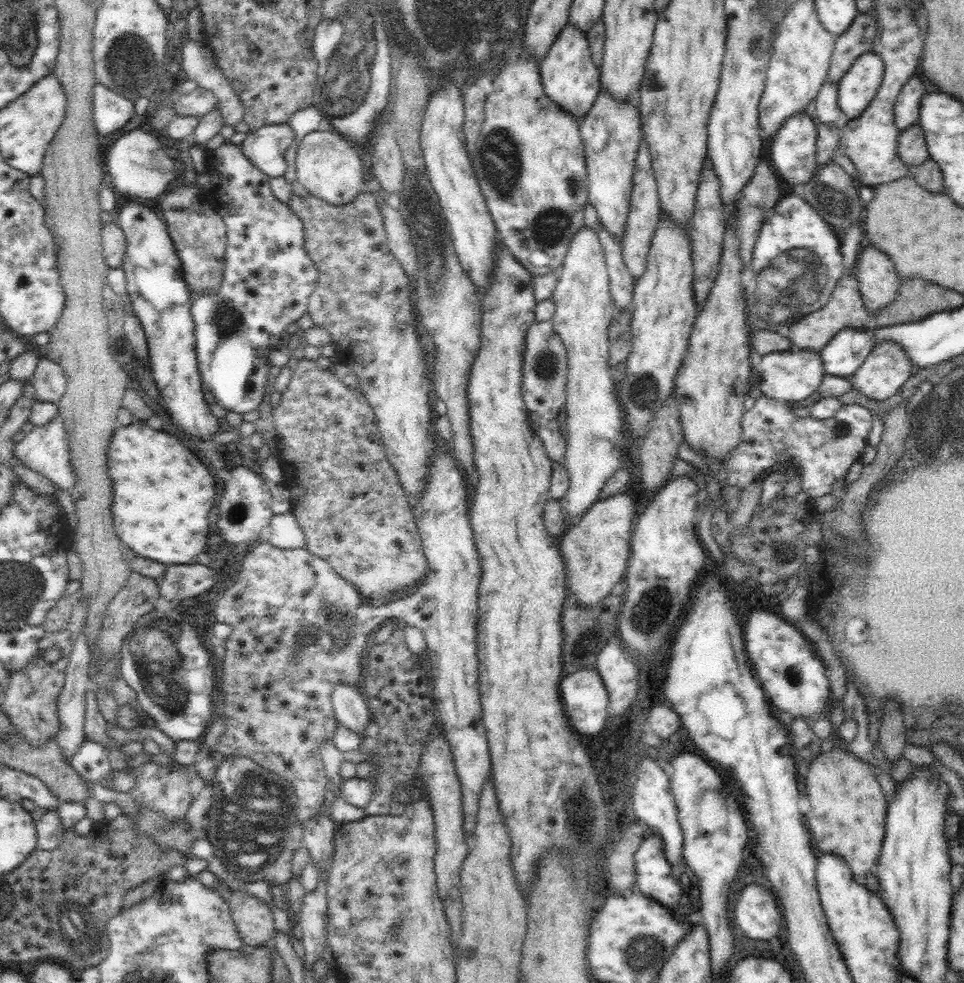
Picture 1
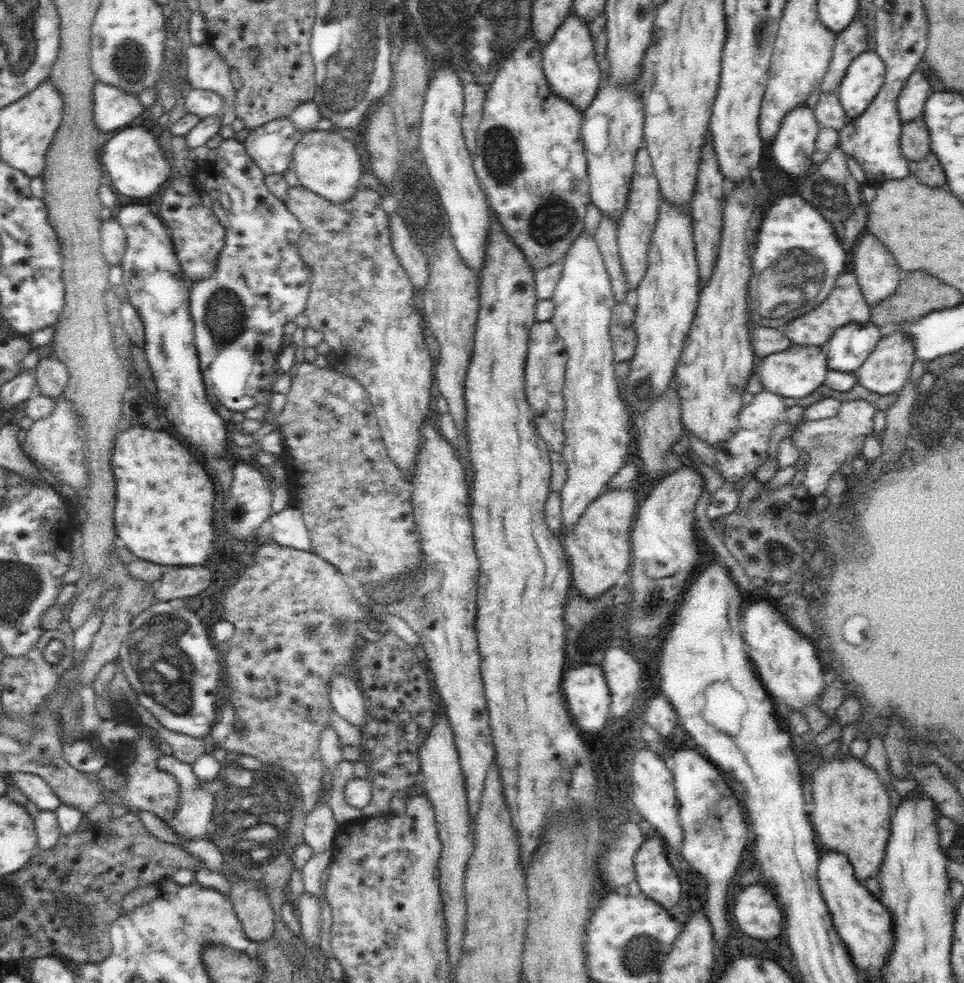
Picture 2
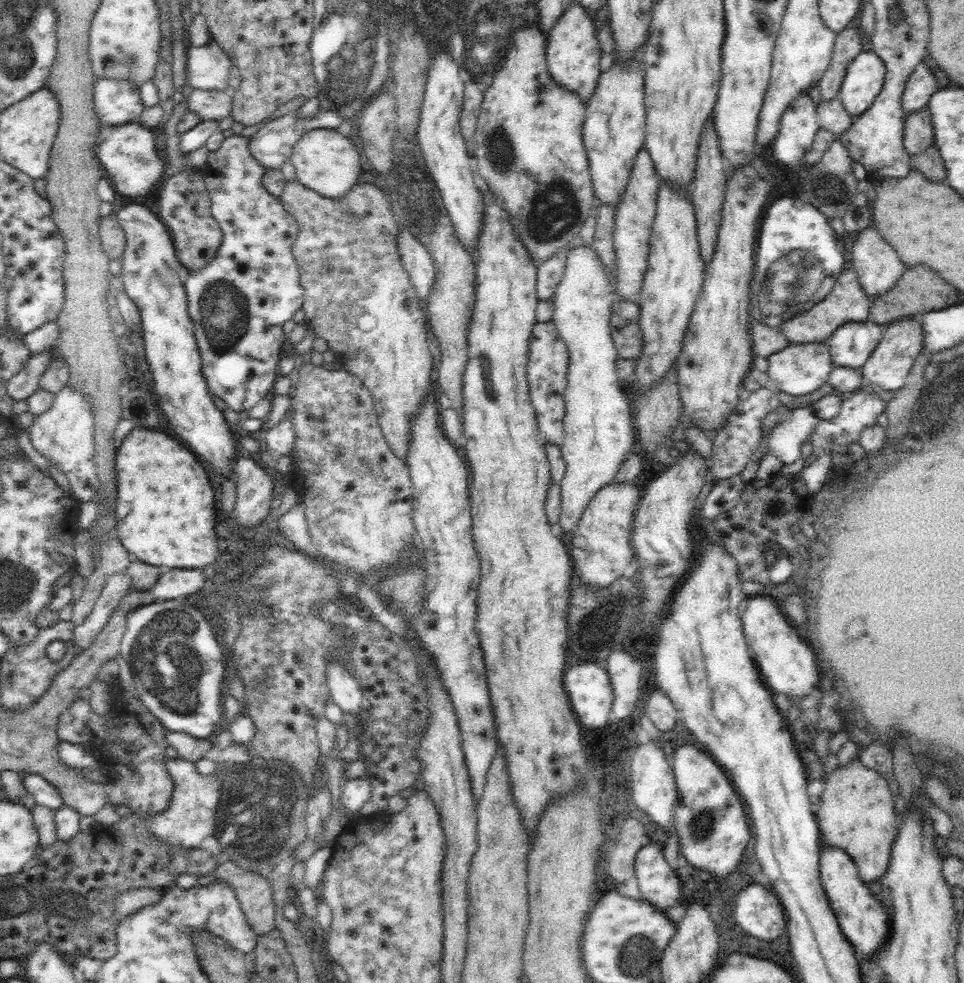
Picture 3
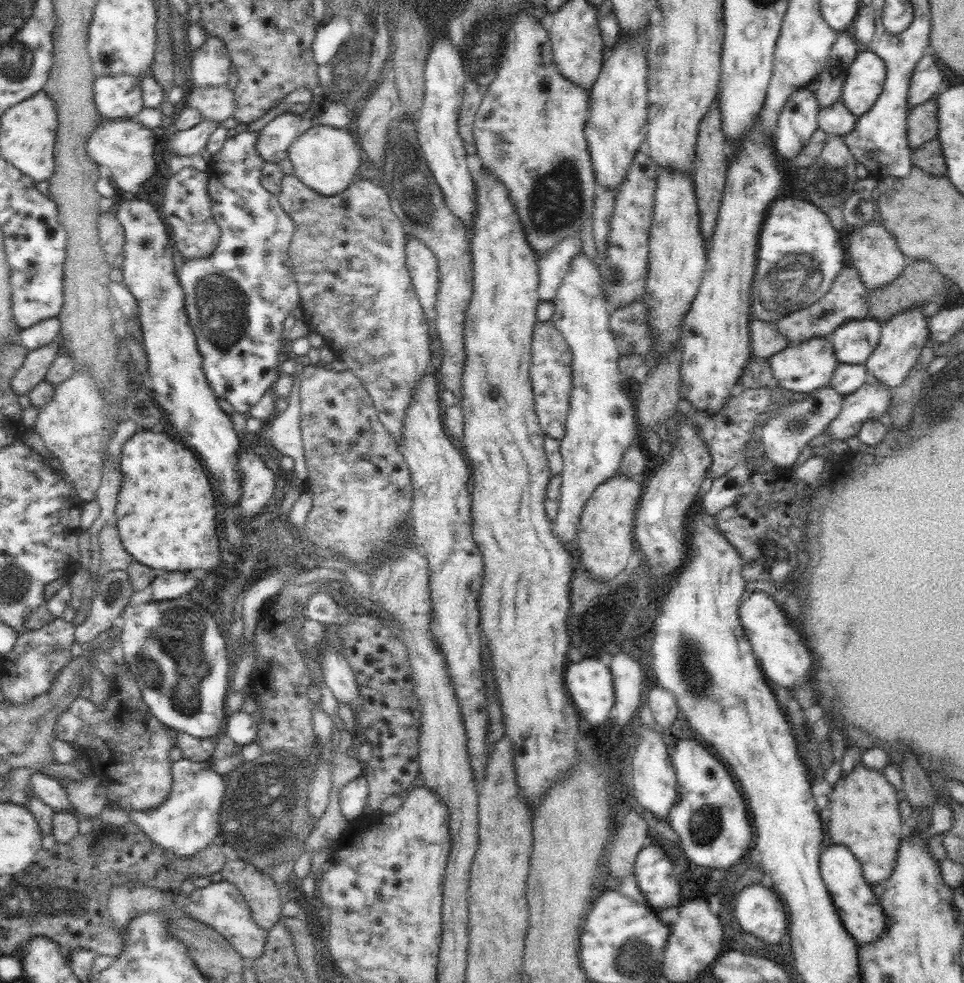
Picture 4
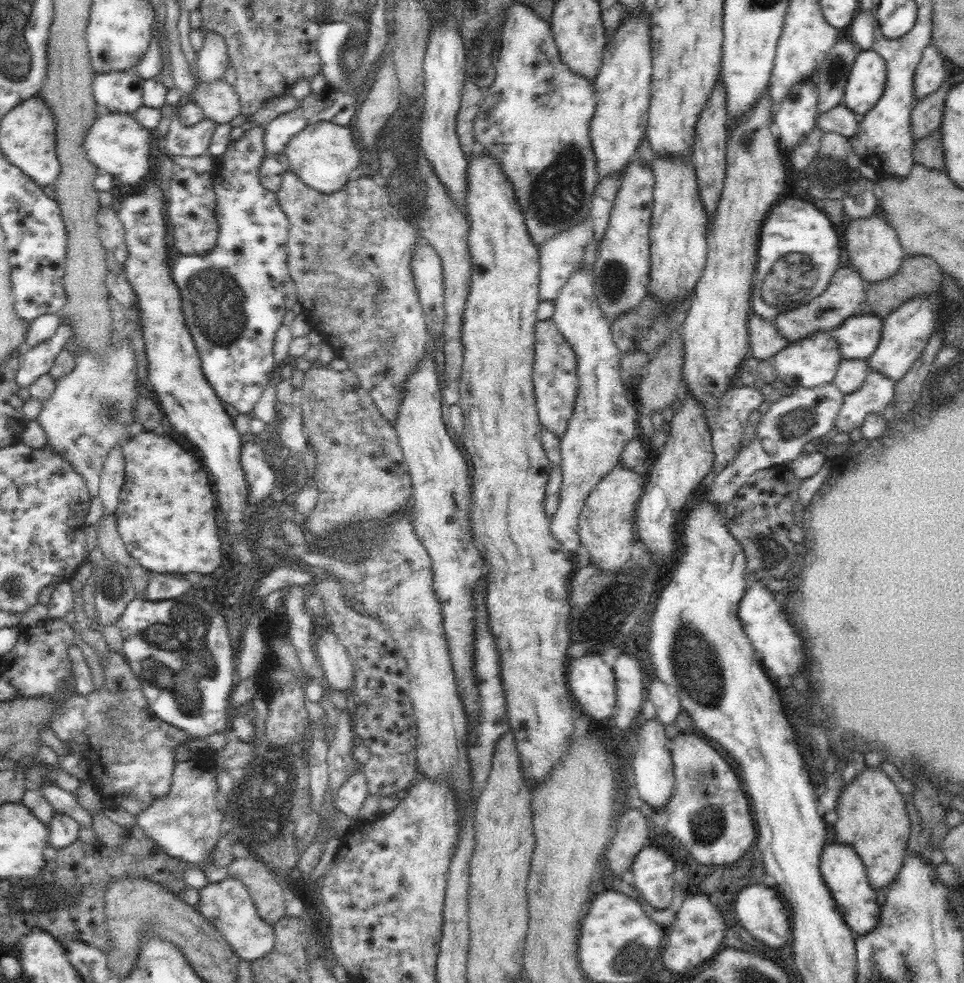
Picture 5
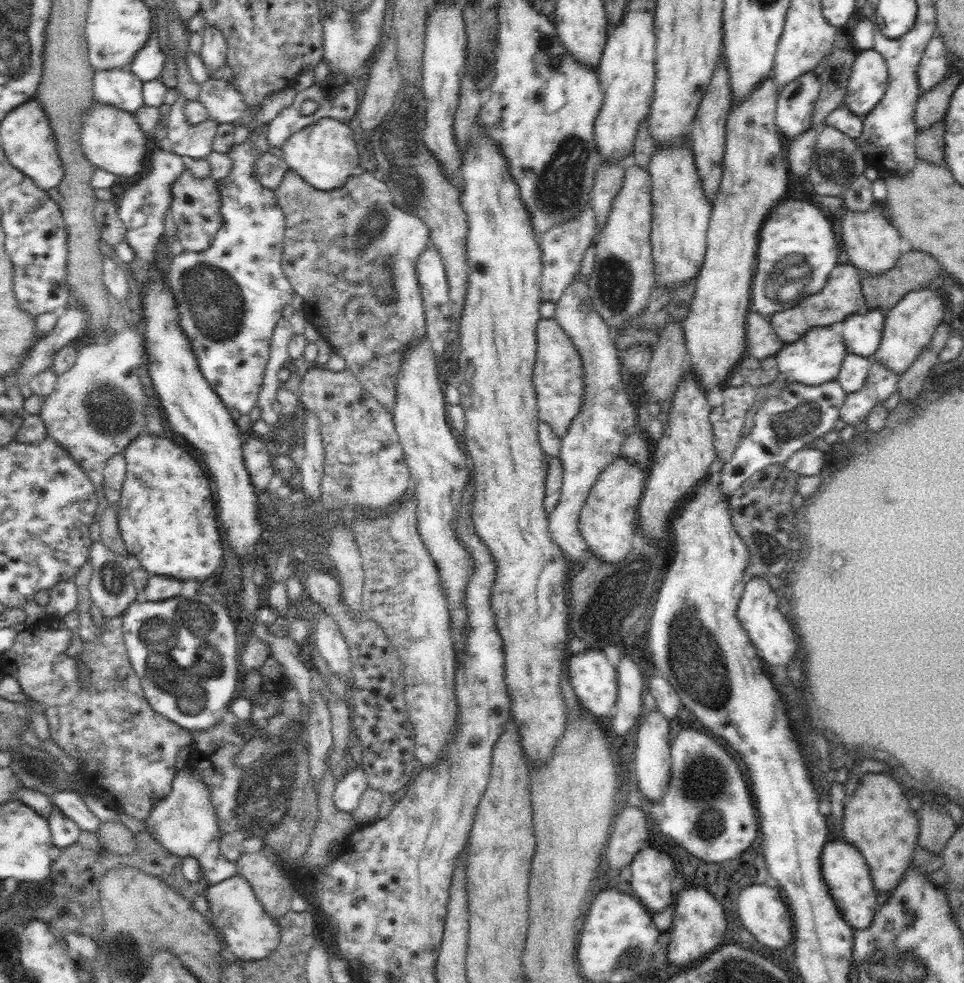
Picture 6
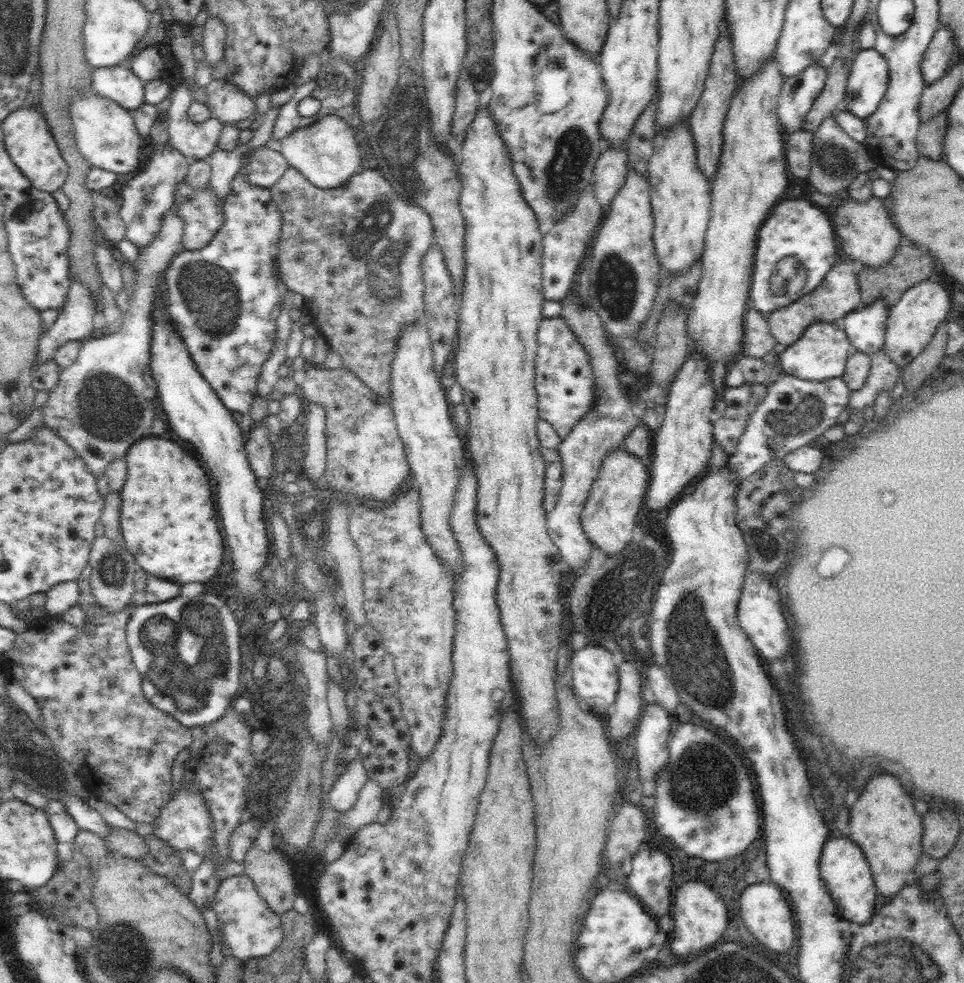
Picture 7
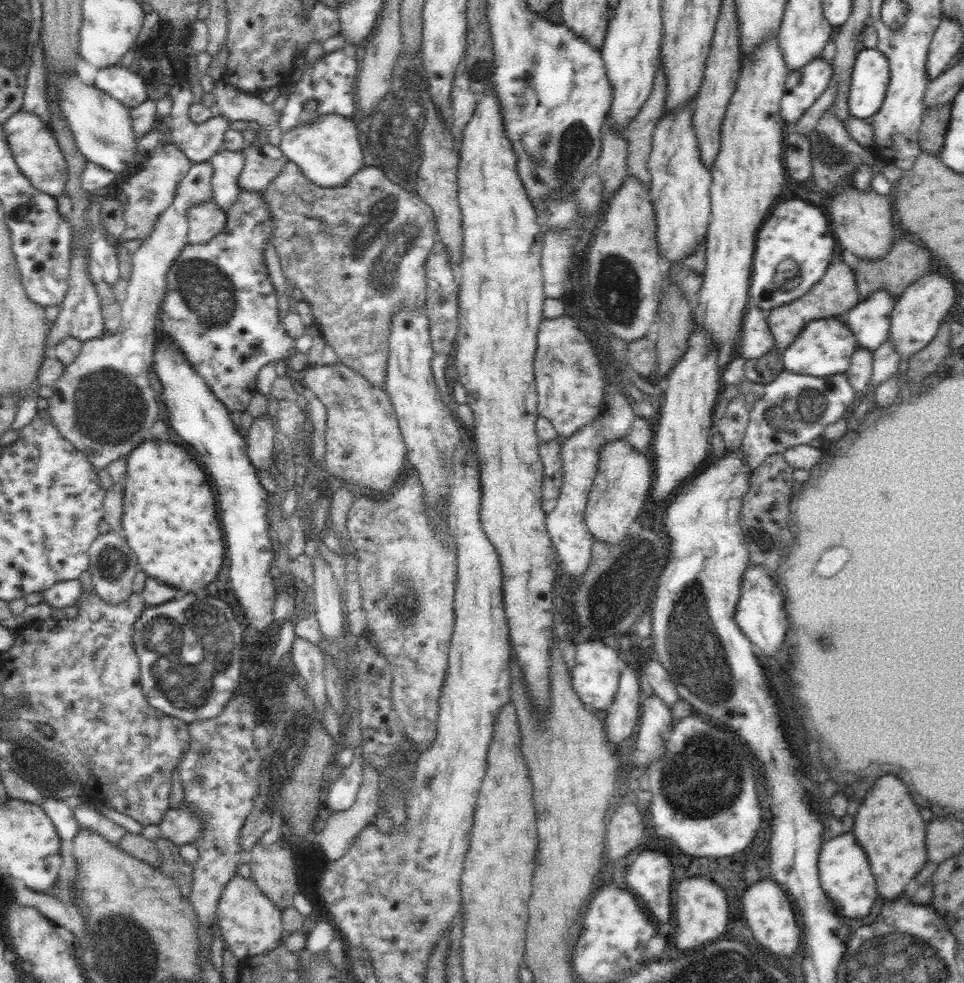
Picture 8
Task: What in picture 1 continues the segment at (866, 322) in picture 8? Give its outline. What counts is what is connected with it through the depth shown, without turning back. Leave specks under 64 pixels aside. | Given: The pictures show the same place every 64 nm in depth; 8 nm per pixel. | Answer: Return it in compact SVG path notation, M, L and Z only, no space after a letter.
M874 327L842 329L820 352L826 374L850 378L866 360L874 343Z

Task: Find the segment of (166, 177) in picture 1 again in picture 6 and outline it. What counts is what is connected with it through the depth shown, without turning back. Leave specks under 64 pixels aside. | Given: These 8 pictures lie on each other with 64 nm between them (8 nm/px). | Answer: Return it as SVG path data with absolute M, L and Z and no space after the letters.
M95 101L95 104L81 115L83 116L80 133L81 147L92 164L95 164L97 168L112 172L116 176L126 178L132 178L132 176L144 172L148 134L140 128L133 113L112 104Z

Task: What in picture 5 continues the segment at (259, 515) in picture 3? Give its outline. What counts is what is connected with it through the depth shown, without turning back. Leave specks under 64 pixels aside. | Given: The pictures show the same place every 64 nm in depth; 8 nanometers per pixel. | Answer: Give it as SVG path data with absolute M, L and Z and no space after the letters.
M248 439L241 448L240 462L249 490L249 504L258 504L276 489L275 471L264 461L264 447Z

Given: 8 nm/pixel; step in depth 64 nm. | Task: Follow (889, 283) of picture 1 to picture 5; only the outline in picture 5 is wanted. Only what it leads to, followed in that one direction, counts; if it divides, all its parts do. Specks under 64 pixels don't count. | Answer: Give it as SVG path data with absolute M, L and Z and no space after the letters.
M881 212L868 218L848 218L848 221L849 219L850 225L846 228L844 238L852 268L858 271L868 284L888 279L898 273L906 254L903 246L900 246L897 232L887 223Z

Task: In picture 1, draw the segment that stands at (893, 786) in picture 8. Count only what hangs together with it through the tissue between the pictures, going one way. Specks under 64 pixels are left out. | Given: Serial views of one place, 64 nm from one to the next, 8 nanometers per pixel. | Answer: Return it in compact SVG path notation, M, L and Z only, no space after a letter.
M826 744L806 774L806 788L810 798L810 810L806 812L806 824L814 846L822 852L841 856L850 867L856 882L866 884L866 874L877 864L888 814L888 799L884 796L877 769L864 764L854 754Z

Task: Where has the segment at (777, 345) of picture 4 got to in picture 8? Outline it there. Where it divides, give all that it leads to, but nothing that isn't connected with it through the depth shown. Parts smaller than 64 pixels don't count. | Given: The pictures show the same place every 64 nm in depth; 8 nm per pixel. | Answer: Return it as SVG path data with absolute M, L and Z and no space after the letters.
M760 308L745 311L737 349L745 359L764 356L776 346L767 316Z

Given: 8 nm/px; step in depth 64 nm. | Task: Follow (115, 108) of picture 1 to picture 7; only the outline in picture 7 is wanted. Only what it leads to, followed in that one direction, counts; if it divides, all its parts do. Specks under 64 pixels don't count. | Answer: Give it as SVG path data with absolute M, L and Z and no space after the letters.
M128 64L96 69L91 74L91 84L100 96L117 102L129 111L145 103L145 82L134 74Z

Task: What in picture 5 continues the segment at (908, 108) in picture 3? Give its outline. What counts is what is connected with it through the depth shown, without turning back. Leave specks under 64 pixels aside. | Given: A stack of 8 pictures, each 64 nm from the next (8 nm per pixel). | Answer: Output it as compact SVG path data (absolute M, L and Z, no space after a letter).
M933 44L924 49L913 80L915 102L936 92L944 83L946 78L944 59L946 58Z

